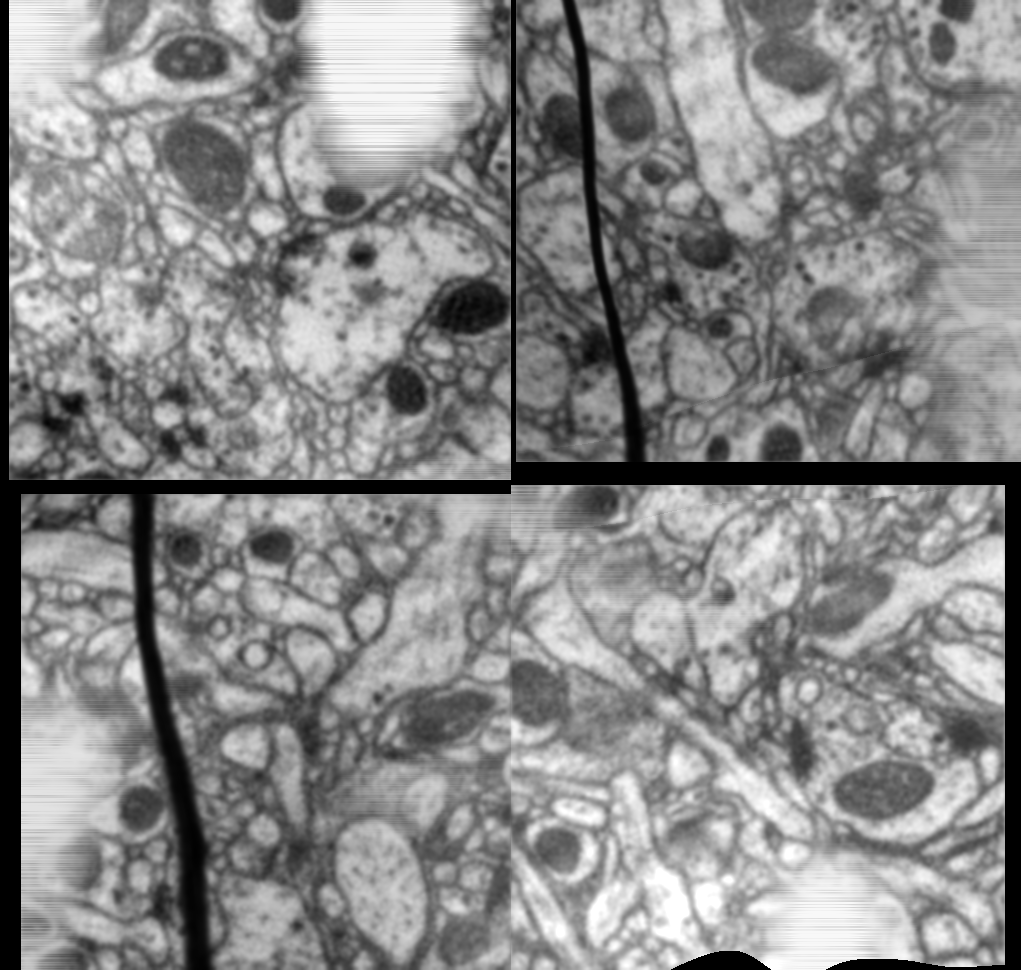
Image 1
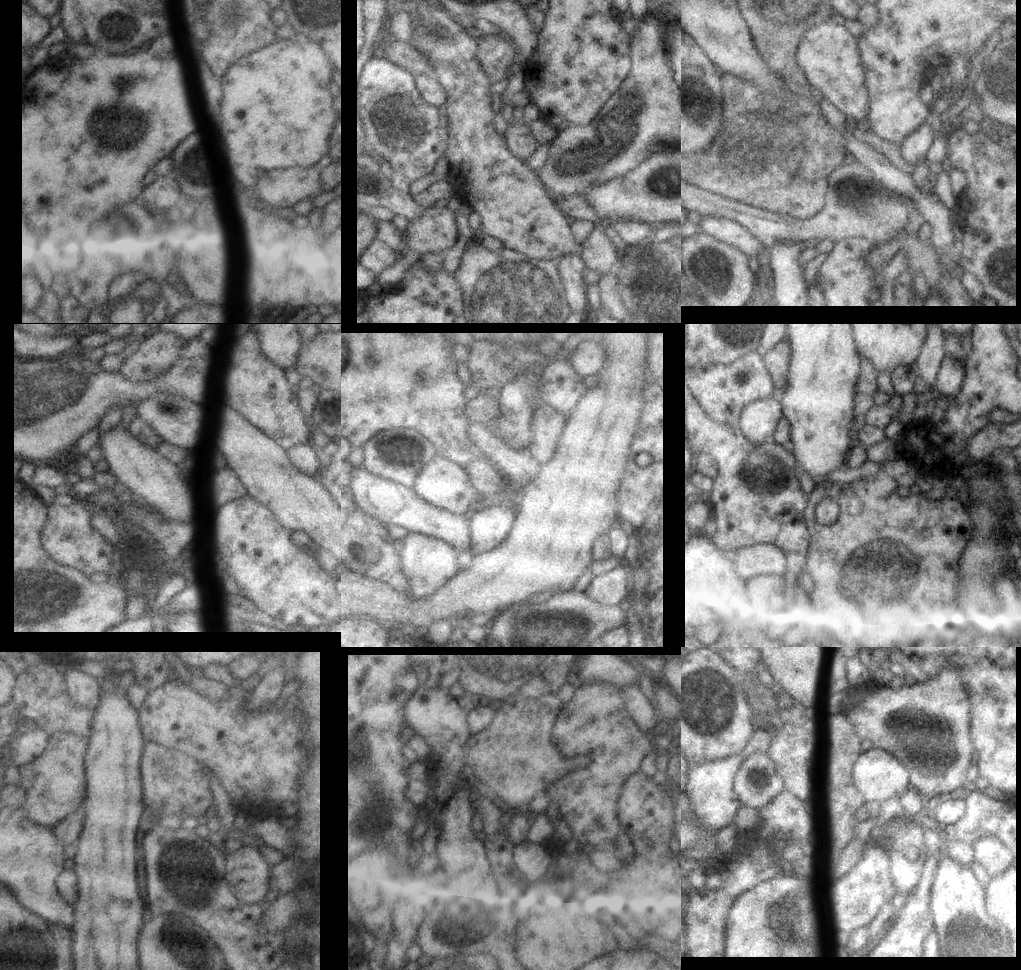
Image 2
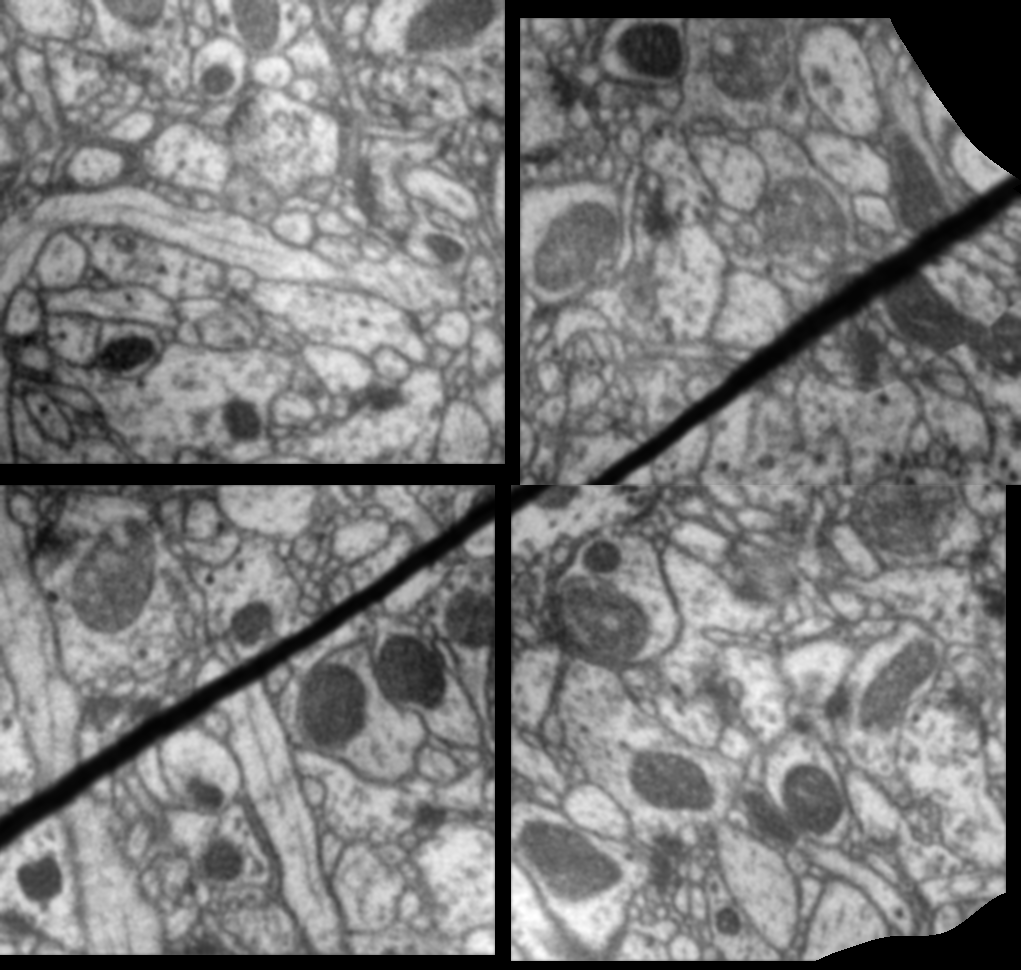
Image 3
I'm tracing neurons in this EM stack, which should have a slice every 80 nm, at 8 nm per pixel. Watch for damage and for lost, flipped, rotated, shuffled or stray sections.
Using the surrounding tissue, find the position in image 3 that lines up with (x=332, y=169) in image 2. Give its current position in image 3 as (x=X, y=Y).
(x=337, y=565)

